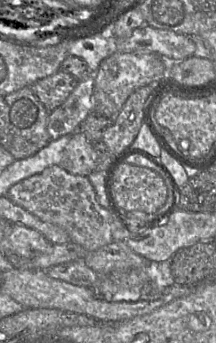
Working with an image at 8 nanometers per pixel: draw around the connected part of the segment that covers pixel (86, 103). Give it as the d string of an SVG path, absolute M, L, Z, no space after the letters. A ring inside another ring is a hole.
M94 74L78 80L68 98L49 113L47 131L52 140L73 134L93 111Z

